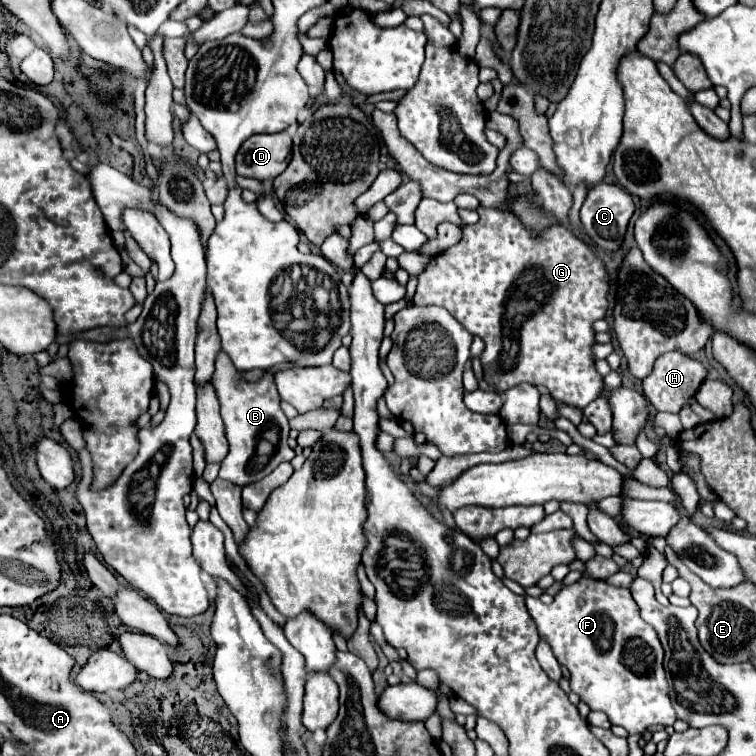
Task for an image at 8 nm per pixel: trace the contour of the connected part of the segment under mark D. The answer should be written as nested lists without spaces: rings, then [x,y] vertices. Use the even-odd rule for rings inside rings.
[[[281,131],[273,135],[251,135],[235,155],[237,175],[267,181],[285,171],[291,159],[291,137]]]

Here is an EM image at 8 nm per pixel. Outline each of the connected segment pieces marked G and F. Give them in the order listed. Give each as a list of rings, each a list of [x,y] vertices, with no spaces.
[[[479,207],[477,213],[479,221],[461,229],[463,239],[433,257],[431,265],[419,275],[413,303],[447,309],[469,333],[483,339],[483,377],[499,393],[519,383],[531,383],[535,387],[547,387],[555,399],[567,405],[579,409],[587,407],[599,395],[603,385],[603,377],[595,371],[591,355],[591,345],[595,343],[591,323],[603,319],[607,311],[609,279],[605,265],[563,225],[553,225],[539,241],[531,239],[513,213],[487,207]]]
[[[581,577],[573,585],[563,587],[551,605],[543,605],[529,595],[525,595],[525,605],[537,623],[539,635],[547,639],[557,661],[571,671],[571,691],[575,691],[591,711],[607,713],[613,725],[621,725],[635,735],[641,735],[653,725],[673,725],[677,721],[667,693],[671,687],[667,685],[663,669],[663,647],[655,629],[639,617],[639,609],[627,589],[613,587],[601,579]]]

